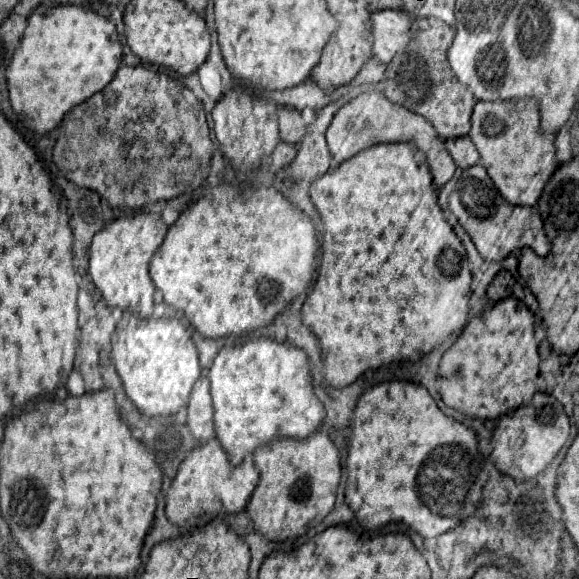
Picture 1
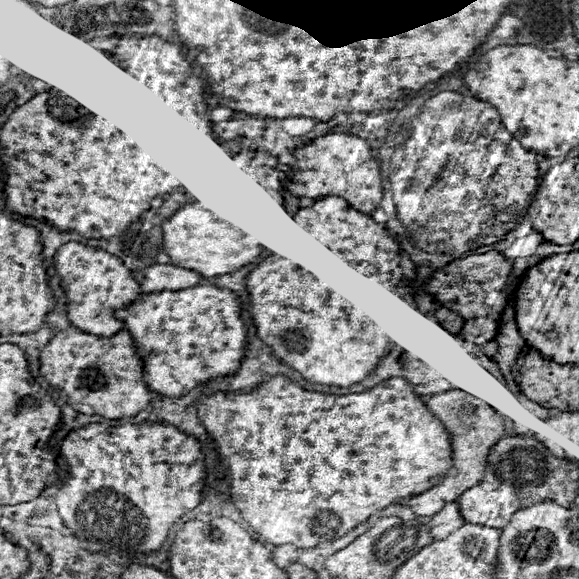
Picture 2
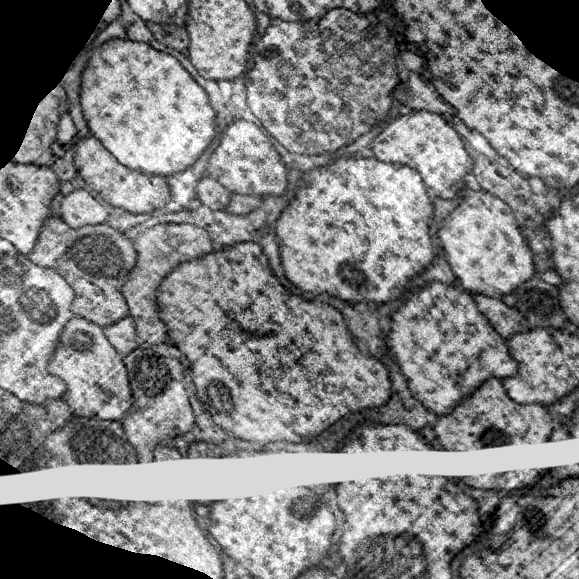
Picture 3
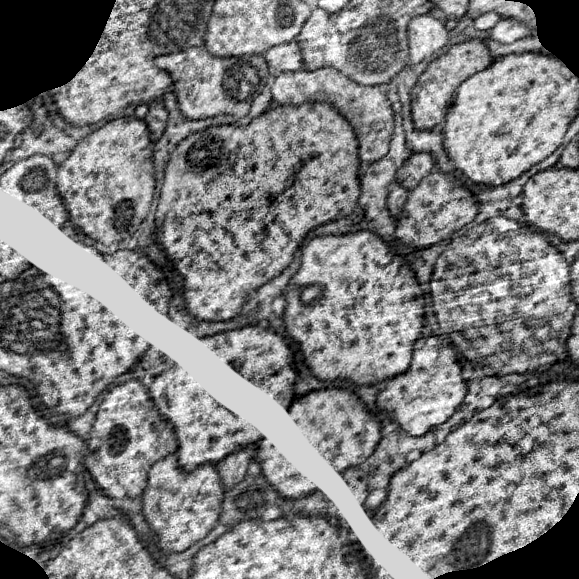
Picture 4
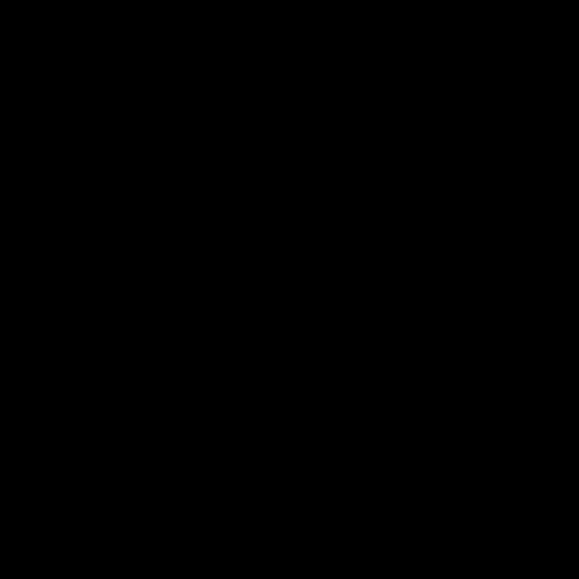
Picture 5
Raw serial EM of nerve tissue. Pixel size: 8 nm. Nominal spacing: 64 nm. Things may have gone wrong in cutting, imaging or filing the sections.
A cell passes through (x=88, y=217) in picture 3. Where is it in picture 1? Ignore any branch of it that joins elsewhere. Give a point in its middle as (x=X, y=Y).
(x=392, y=29)

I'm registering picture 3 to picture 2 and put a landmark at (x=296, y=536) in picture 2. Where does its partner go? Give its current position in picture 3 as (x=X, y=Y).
(x=232, y=423)

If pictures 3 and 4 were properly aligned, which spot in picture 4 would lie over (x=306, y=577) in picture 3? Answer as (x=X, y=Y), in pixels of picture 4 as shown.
(x=59, y=203)

